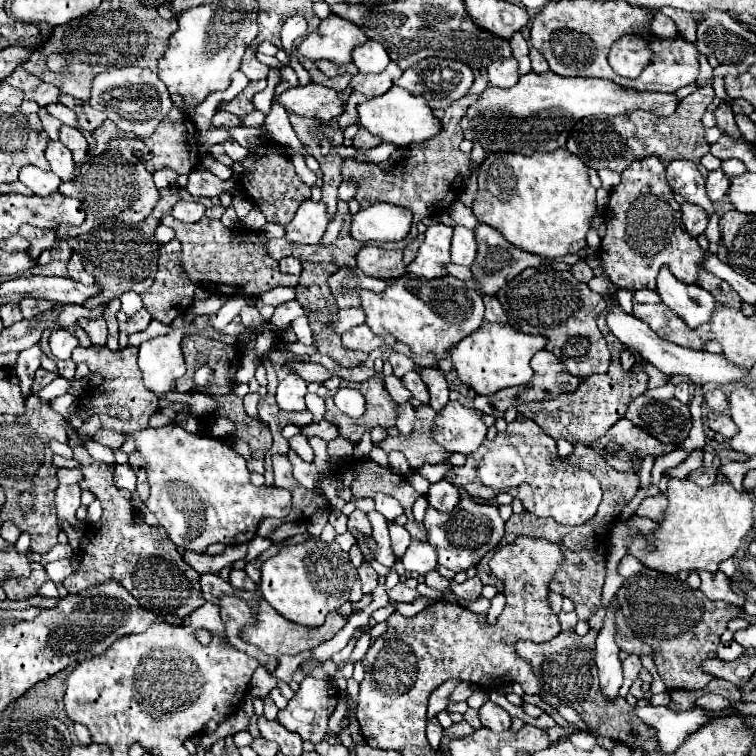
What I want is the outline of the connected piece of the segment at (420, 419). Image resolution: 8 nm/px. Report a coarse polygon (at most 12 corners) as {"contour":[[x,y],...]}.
{"contour":[[417,409],[413,433],[387,437],[385,453],[405,453],[413,469],[451,453],[433,439],[435,411]]}

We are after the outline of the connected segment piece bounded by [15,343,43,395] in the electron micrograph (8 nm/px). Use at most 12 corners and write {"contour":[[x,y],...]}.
{"contour":[[39,343],[19,353],[15,375],[21,391],[31,393],[33,375],[41,365]]}

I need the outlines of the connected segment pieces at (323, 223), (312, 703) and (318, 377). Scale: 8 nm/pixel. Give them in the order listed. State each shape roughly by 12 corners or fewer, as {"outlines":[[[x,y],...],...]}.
{"outlines":[[[307,199],[285,227],[291,243],[321,243],[327,205]],[[305,677],[277,721],[317,745],[337,689]],[[293,361],[293,367],[307,383],[331,377],[315,363]]]}

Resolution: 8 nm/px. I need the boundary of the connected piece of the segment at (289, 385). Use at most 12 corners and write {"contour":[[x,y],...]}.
{"contour":[[299,375],[279,381],[277,405],[303,411],[307,383]]}

